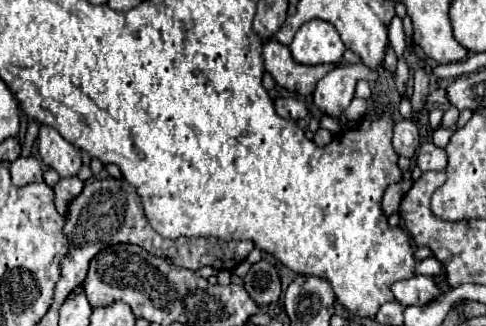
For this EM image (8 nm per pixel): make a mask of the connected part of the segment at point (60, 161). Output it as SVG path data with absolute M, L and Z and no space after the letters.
M42 125L38 135L38 153L46 167L52 167L60 177L78 175L82 167L80 149L68 143L54 127Z

